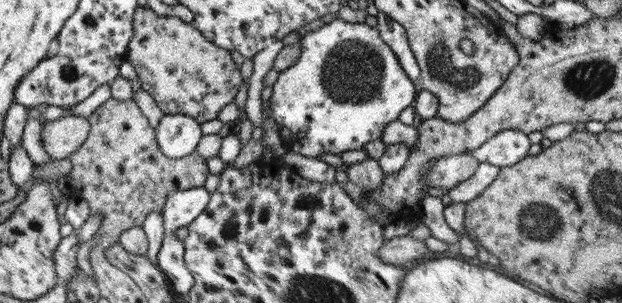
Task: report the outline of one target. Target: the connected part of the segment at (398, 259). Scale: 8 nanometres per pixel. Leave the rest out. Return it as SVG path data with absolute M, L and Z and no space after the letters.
M411 236L394 237L385 240L384 244L378 249L377 256L391 266L402 266L408 261L419 260L427 255L429 250L425 242L415 240Z

